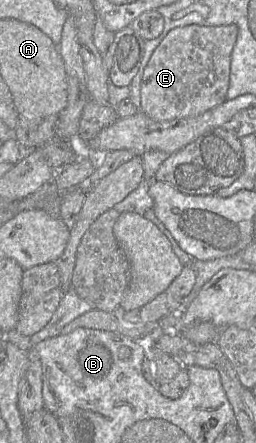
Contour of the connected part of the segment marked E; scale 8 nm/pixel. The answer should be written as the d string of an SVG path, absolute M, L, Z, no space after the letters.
M187 25L170 30L144 68L140 111L154 121L165 122L198 116L225 102L237 33L235 25Z

